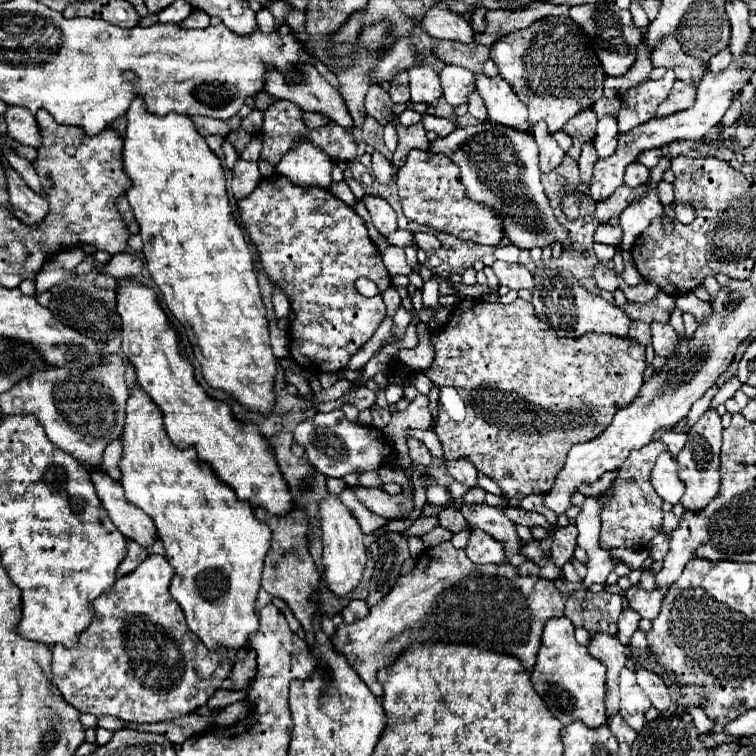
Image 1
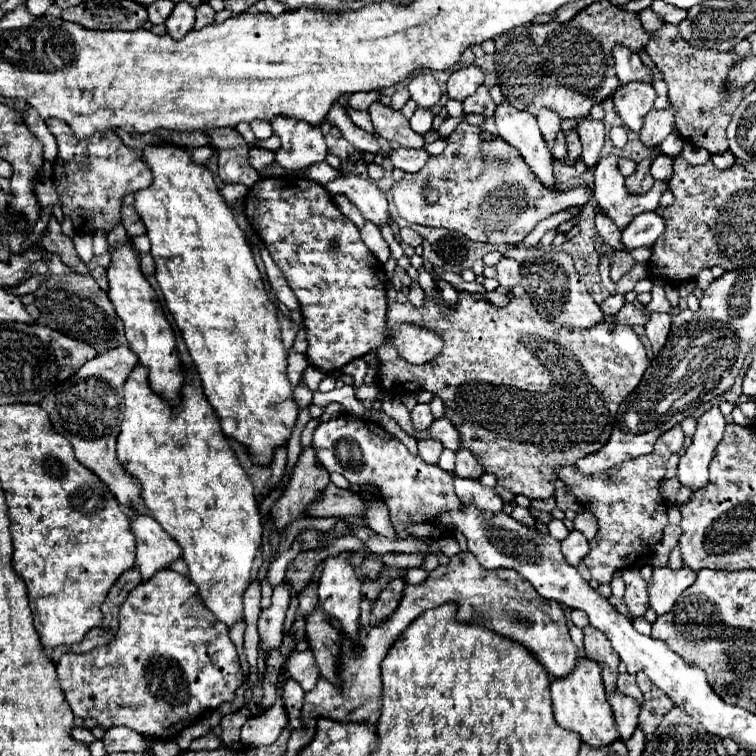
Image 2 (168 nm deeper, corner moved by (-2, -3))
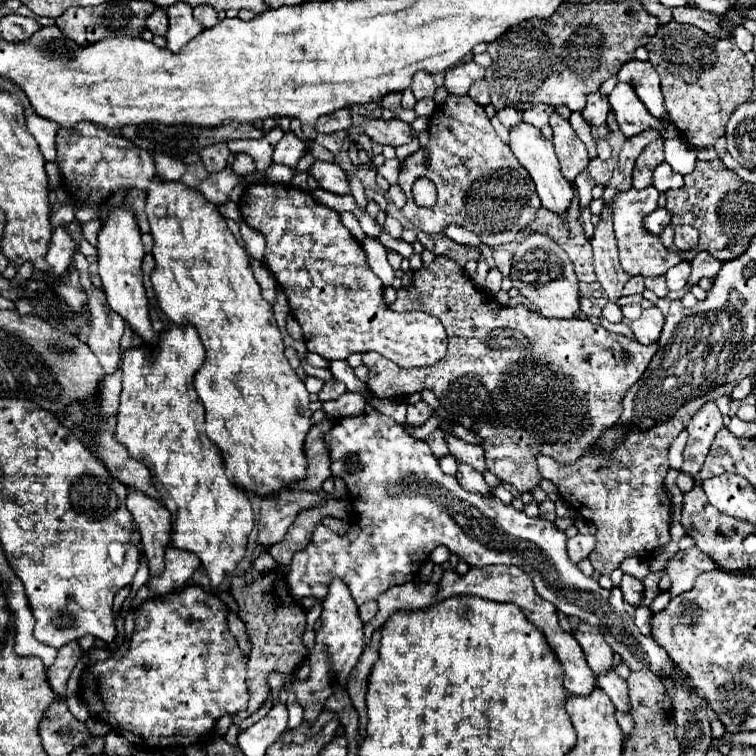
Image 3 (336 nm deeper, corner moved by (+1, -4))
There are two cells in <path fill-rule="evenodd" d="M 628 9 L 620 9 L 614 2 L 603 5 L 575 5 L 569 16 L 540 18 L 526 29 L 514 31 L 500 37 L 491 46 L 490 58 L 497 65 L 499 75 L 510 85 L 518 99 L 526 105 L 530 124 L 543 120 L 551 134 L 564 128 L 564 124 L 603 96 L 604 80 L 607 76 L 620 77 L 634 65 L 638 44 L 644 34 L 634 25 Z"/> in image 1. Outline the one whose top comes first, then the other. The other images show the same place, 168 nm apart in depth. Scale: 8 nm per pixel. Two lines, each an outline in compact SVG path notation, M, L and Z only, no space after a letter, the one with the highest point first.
M605 2L603 5L575 5L569 10L569 17L580 25L592 42L593 49L607 76L623 76L634 65L637 47L644 34L634 25L633 16L630 13L630 10L620 9L614 2Z
M548 16L540 18L526 29L514 31L500 37L491 46L490 58L497 65L499 75L510 85L518 99L526 105L530 124L543 120L551 134L564 128L564 124L603 96L607 73L602 68L592 42L585 31L569 16Z

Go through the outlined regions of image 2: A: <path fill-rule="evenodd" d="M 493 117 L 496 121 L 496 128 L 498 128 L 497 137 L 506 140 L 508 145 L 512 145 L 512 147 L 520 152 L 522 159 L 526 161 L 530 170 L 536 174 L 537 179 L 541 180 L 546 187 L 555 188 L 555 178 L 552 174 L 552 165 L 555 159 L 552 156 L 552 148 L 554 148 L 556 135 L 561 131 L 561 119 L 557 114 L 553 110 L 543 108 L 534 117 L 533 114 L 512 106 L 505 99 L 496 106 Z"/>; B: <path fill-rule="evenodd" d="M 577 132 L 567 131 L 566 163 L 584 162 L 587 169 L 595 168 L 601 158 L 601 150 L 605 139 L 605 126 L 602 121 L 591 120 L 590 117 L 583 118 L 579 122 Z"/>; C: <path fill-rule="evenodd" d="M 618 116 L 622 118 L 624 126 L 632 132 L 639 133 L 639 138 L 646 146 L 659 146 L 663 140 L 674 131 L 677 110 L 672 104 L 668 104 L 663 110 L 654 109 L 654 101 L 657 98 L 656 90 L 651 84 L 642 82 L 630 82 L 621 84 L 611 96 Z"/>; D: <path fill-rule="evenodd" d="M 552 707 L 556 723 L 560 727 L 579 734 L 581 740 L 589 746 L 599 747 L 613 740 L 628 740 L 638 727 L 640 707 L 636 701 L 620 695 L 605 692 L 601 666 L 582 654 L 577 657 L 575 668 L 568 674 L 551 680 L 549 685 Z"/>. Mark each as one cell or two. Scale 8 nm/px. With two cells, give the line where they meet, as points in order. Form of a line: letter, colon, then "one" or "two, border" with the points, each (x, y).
A: two, border (536, 117), (540, 134), (546, 147), (551, 152)
B: two, border (577, 132), (580, 143), (580, 159)
C: two, border (653, 109), (645, 116), (639, 132)
D: two, border (607, 693), (606, 699), (612, 710), (614, 727), (619, 738)

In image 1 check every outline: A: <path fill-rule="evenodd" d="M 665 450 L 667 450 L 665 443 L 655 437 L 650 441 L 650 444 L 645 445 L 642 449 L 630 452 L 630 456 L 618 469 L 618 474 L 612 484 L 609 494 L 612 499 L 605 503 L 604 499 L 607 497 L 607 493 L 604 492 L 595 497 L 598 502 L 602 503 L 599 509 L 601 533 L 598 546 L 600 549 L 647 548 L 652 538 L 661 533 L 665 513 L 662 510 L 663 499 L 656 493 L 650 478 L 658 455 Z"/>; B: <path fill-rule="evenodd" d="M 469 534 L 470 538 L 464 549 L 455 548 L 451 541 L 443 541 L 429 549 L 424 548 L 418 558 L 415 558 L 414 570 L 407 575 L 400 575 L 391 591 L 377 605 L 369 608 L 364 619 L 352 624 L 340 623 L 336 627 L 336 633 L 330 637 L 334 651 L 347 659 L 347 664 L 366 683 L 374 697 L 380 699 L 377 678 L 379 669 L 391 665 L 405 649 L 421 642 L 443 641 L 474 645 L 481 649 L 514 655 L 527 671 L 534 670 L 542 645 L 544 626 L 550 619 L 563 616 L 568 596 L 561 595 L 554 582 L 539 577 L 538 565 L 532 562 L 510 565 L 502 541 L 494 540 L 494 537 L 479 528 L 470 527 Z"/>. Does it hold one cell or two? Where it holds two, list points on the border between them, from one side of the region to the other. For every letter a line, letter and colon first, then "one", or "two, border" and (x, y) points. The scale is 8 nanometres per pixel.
A: one
B: two, border (464, 549), (465, 553), (477, 564), (507, 563)

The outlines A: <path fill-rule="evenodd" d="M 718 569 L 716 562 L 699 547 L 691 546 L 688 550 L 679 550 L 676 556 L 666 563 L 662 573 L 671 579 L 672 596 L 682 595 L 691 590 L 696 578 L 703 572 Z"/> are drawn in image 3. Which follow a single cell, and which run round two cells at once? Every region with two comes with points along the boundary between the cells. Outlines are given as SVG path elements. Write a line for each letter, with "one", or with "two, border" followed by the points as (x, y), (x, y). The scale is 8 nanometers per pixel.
A: one

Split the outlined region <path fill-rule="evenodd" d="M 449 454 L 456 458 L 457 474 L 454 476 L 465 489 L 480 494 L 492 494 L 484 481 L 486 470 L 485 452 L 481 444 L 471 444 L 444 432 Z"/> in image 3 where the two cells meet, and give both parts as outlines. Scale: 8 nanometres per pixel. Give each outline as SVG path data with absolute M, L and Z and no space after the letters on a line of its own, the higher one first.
M444 432L445 438L448 441L449 454L456 458L460 463L467 463L473 466L479 473L485 472L486 460L485 452L481 448L481 444L471 444L459 439L458 437L451 436Z
M456 461L456 463L457 474L454 477L457 478L461 486L474 493L492 494L492 490L484 481L482 473L479 473L473 466L467 463L460 463L460 461Z

